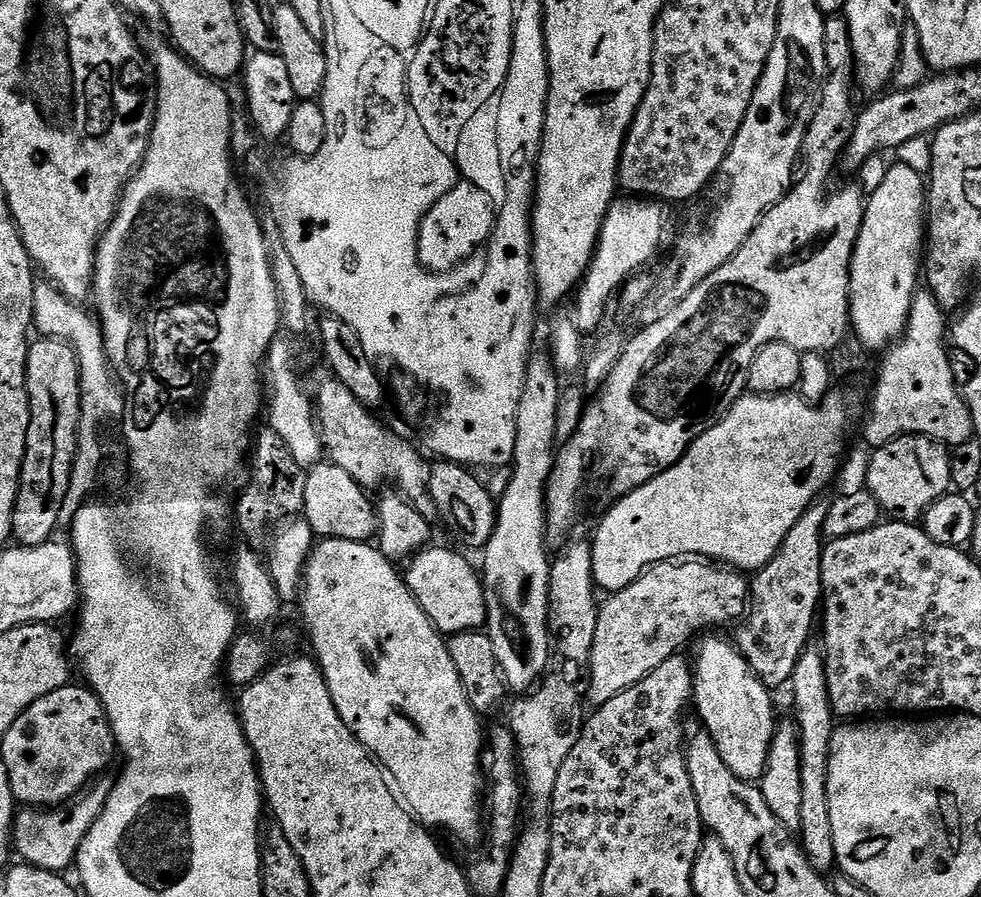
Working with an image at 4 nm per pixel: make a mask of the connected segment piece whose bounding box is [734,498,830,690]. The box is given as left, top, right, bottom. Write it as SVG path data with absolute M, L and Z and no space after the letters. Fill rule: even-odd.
M818 499L794 522L790 534L782 538L778 554L750 580L750 607L735 629L736 649L748 660L754 674L769 690L777 690L791 681L794 666L809 647L812 623L818 620L818 605L824 595L822 586L822 554L824 523L830 514L830 503Z

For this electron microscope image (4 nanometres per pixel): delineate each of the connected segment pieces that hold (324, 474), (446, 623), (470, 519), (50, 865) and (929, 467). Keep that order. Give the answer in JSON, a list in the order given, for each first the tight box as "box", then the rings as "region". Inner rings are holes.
[{"box":[303,462,378,541],"region":[[[319,462],[307,469],[306,502],[303,519],[316,531],[317,537],[330,540],[371,541],[378,532],[376,504],[369,493],[342,466],[331,462]]]},{"box":[406,546,488,638],"region":[[[429,546],[423,552],[417,552],[407,565],[406,583],[414,598],[422,606],[422,610],[430,618],[430,622],[445,637],[451,638],[460,632],[475,632],[483,629],[488,623],[484,582],[479,571],[472,569],[472,564],[464,556],[451,552],[448,548]]]},{"box":[430,462,497,549],"region":[[[436,462],[431,465],[430,494],[439,519],[448,523],[448,528],[468,548],[483,549],[494,534],[497,501],[487,492],[485,481],[476,477],[465,465],[451,462]]]},{"box":[12,778,113,873],"region":[[[100,778],[87,790],[80,793],[74,802],[45,808],[43,810],[28,806],[17,811],[12,826],[12,843],[17,857],[25,864],[33,864],[35,868],[63,873],[64,868],[71,869],[76,862],[76,855],[96,819],[108,801],[112,792],[113,781]]]},{"box":[866,436,952,521],"region":[[[898,436],[875,449],[871,455],[866,488],[874,494],[874,498],[878,498],[881,509],[892,515],[889,517],[893,521],[919,521],[926,509],[952,488],[952,454],[949,445],[938,440],[931,440],[928,436]]]}]

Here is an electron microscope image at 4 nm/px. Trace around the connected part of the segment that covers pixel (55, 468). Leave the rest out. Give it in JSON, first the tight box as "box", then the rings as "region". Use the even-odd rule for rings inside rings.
{"box":[12,339,80,548],"region":[[[33,339],[28,345],[26,382],[30,402],[30,430],[26,434],[26,458],[22,462],[12,534],[17,545],[33,548],[53,539],[52,531],[60,524],[60,511],[70,486],[72,464],[76,461],[76,434],[80,430],[80,367],[75,350],[65,340]]]}

